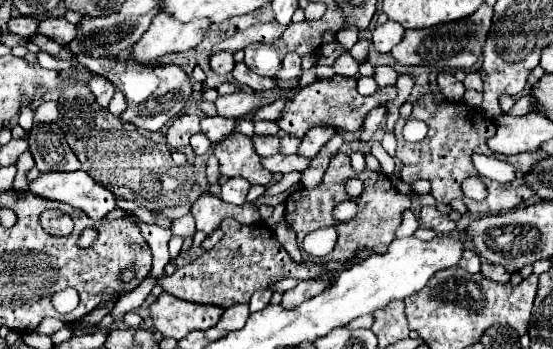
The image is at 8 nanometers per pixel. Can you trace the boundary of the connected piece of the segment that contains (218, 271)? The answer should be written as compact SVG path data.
M224 218L220 226L224 232L224 238L212 250L204 252L194 262L182 268L176 268L172 276L164 274L158 278L158 284L168 294L196 304L230 308L232 304L246 304L256 290L266 290L282 278L292 276L298 280L310 280L314 276L326 274L326 268L322 264L292 262L290 254L280 246L274 232L270 232L262 224L244 226L234 218Z

